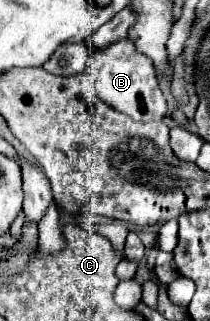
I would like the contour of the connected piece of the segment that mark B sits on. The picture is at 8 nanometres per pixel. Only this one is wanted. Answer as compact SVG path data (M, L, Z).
M122 39L112 43L102 51L94 51L90 55L90 75L96 75L96 91L106 105L112 105L120 113L136 121L156 121L168 115L168 103L164 93L160 91L152 61L136 51L130 39Z

